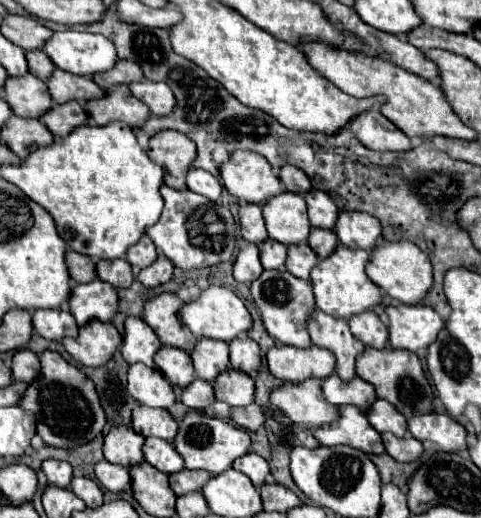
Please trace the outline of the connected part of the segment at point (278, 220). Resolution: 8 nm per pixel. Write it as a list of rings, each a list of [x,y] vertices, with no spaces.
[[[282,192],[272,196],[262,206],[266,232],[270,238],[282,244],[302,244],[310,234],[310,222],[306,216],[306,202],[294,192]]]

